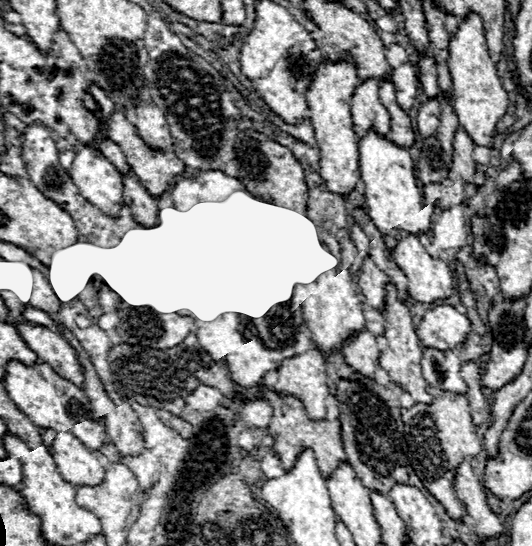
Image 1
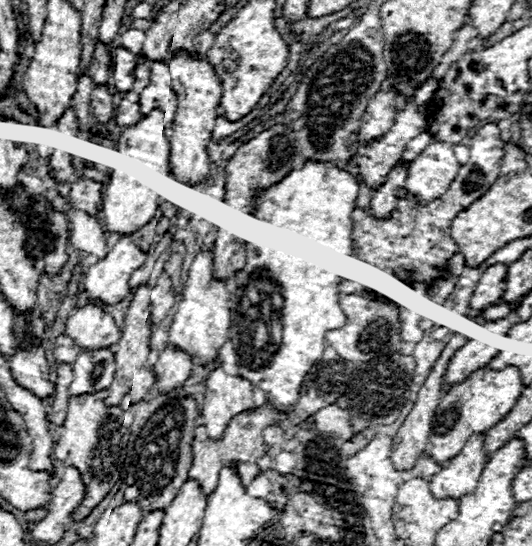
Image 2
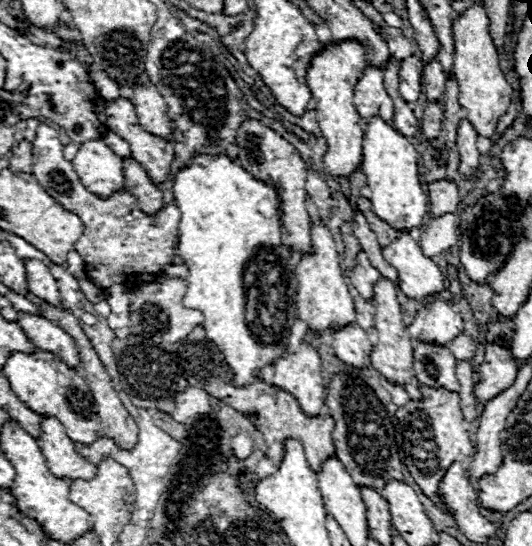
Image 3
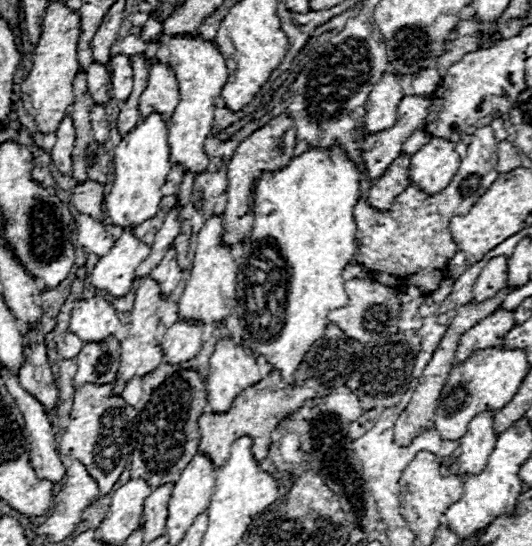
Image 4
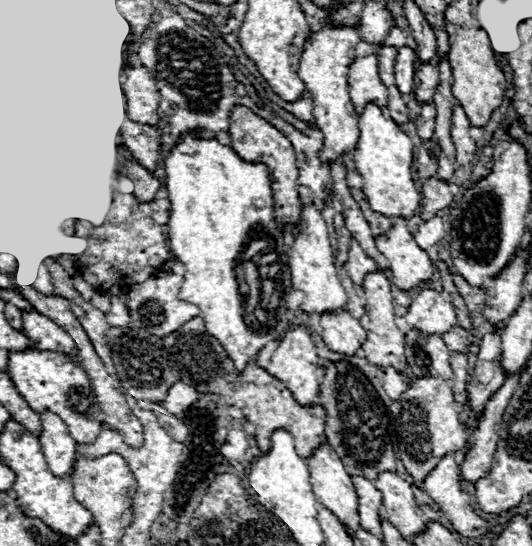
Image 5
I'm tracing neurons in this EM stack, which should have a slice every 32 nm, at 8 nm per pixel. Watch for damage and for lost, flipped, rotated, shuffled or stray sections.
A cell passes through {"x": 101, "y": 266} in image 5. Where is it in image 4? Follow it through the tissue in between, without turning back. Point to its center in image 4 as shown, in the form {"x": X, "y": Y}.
{"x": 409, "y": 246}

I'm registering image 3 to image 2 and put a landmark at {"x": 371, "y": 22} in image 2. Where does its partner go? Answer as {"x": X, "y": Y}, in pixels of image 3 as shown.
{"x": 162, "y": 23}

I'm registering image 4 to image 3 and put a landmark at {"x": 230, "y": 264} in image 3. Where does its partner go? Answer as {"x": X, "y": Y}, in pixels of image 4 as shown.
{"x": 301, "y": 264}

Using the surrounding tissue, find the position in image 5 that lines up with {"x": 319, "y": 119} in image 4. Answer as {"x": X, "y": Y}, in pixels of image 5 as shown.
{"x": 207, "y": 114}

